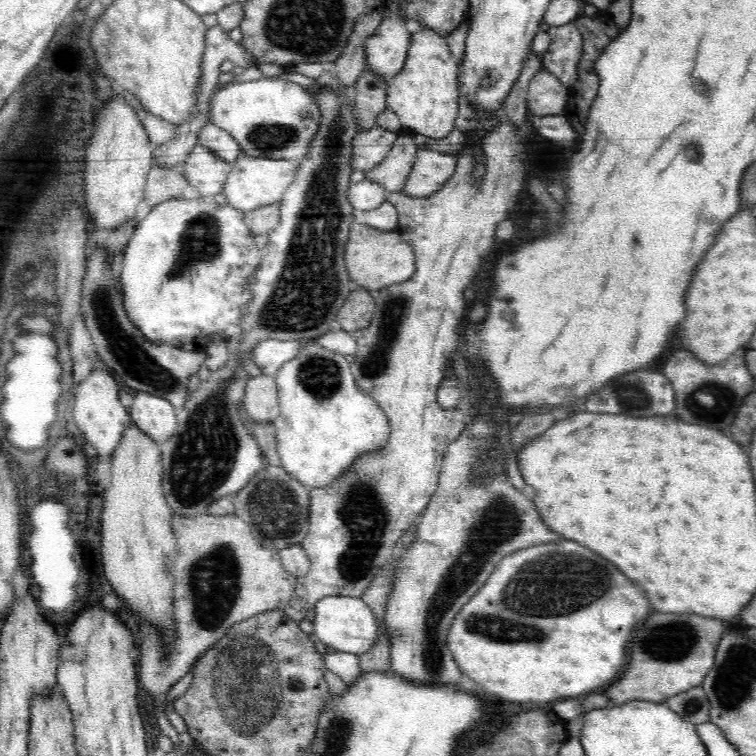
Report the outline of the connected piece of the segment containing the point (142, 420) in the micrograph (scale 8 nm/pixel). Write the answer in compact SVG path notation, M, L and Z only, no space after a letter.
M137 392L132 406L127 411L136 428L147 434L158 445L166 442L178 426L177 412L164 397Z

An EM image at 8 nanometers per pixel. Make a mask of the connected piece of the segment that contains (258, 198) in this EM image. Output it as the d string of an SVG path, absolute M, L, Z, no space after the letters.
M242 154L236 158L232 170L227 174L223 195L228 200L228 205L245 214L270 204L280 203L288 186L296 178L296 170L298 170L298 163L295 161Z

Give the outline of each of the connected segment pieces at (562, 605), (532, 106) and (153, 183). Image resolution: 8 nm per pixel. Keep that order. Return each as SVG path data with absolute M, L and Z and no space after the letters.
M572 540L536 544L506 556L496 566L488 582L456 616L446 645L460 670L480 684L484 692L511 703L551 706L560 698L578 698L612 684L624 670L632 630L650 612L644 592L600 554Z
M540 69L529 82L527 107L530 114L562 115L569 99L569 89L548 70Z
M155 160L148 172L145 184L145 197L148 206L154 209L165 201L175 198L198 198L200 195L183 175L182 168L161 168Z

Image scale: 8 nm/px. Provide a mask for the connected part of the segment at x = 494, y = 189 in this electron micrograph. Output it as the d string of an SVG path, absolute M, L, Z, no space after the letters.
M506 105L502 106L500 109L496 109L489 118L496 118L496 128L488 131L482 132L481 137L479 138L479 146L481 146L481 152L483 152L485 161L483 165L485 166L483 175L477 180L472 179L472 172L474 172L474 164L476 164L476 159L474 159L474 145L472 145L471 133L467 137L463 137L465 140L464 147L458 152L456 156L457 167L455 168L452 178L438 190L435 194L432 194L430 197L414 197L408 196L402 193L391 193L387 197L387 202L396 207L396 211L399 215L399 224L398 224L398 233L403 238L403 241L406 244L412 245L415 252L415 266L416 273L412 275L412 278L408 278L404 282L398 284L392 284L390 286L378 289L378 296L373 298L375 300L375 314L373 316L372 322L368 325L368 328L364 328L352 333L352 337L356 340L357 351L350 361L350 370L354 375L354 380L356 386L363 390L366 394L369 394L378 404L380 410L388 417L389 422L389 435L388 442L378 449L376 454L364 454L360 456L358 460L355 460L351 466L343 470L342 476L336 478L332 485L328 485L322 488L312 488L310 493L310 502L309 502L309 527L304 537L304 540L301 542L301 547L306 550L308 553L311 567L310 570L304 575L297 577L295 584L295 591L293 592L293 598L289 601L288 605L285 605L283 609L284 614L289 616L292 620L301 621L301 620L312 620L315 615L315 606L320 599L323 599L325 596L356 596L359 597L367 588L370 586L370 582L376 576L376 573L384 566L384 564L390 562L393 558L392 551L394 551L396 541L404 534L404 531L407 531L416 520L418 516L424 512L427 504L431 502L431 498L438 488L440 481L440 472L442 472L442 460L444 458L444 452L448 448L448 444L452 444L452 441L456 440L458 436L465 430L464 428L464 411L462 409L454 408L454 410L447 410L447 408L442 408L437 401L437 390L439 384L448 377L457 377L457 372L453 372L452 365L454 365L454 360L456 360L457 352L462 346L462 334L464 334L464 325L468 319L466 302L464 300L464 289L468 286L472 286L472 282L480 268L484 267L484 260L488 260L488 256L492 256L492 248L494 248L494 240L496 239L496 228L497 225L508 219L508 212L510 208L516 204L518 200L518 193L522 192L524 188L524 152L526 147L527 135L524 136L514 124L510 122L510 118L506 115Z

